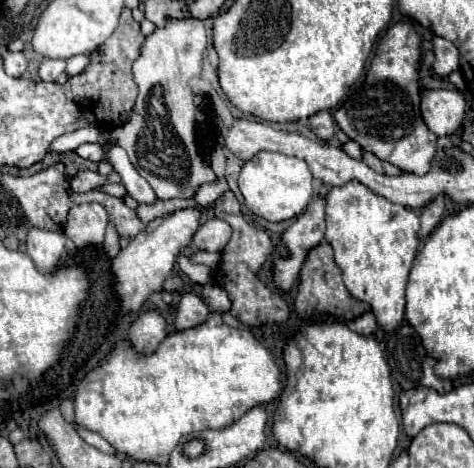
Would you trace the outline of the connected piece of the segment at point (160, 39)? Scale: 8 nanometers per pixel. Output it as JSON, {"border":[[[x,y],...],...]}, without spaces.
{"border":[[[169,21],[167,27],[155,29],[155,33],[145,39],[141,55],[133,63],[133,77],[139,95],[129,121],[115,131],[115,139],[127,151],[133,167],[149,181],[159,199],[191,199],[199,185],[215,181],[211,167],[197,153],[197,107],[189,87],[189,79],[201,73],[205,43],[205,27],[201,21]]]}

